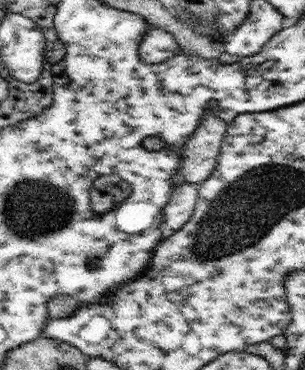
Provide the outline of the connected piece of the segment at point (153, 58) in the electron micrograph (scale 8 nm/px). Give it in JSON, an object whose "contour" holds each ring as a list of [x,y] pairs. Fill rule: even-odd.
{"contour":[[[147,25],[148,33],[143,37],[139,48],[141,60],[147,64],[159,64],[177,54],[179,45],[171,33],[158,29],[155,25]]]}

